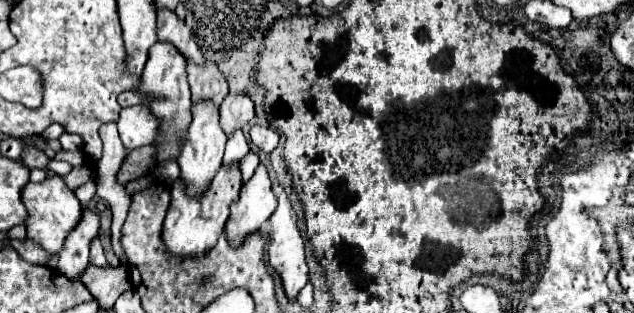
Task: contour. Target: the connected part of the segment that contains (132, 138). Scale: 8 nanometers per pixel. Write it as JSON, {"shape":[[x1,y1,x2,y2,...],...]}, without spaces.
{"shape":[[147,104,123,108,119,112,119,136,127,150,151,144,159,136,159,120,149,112]]}

